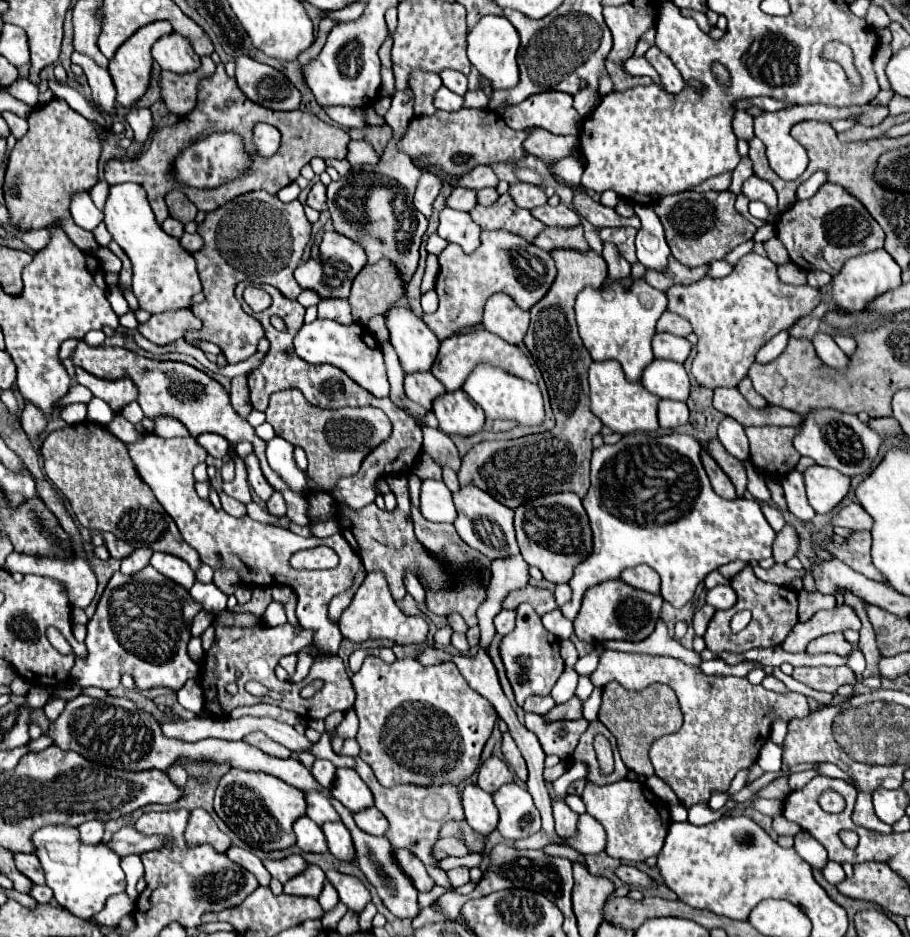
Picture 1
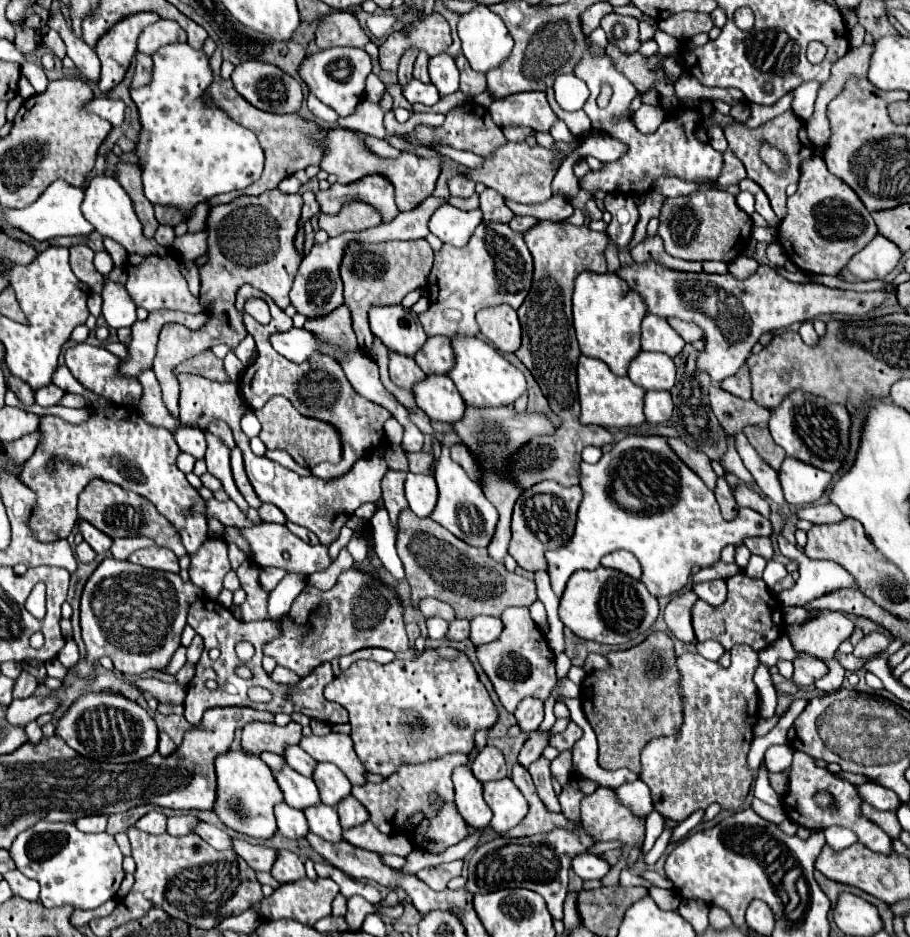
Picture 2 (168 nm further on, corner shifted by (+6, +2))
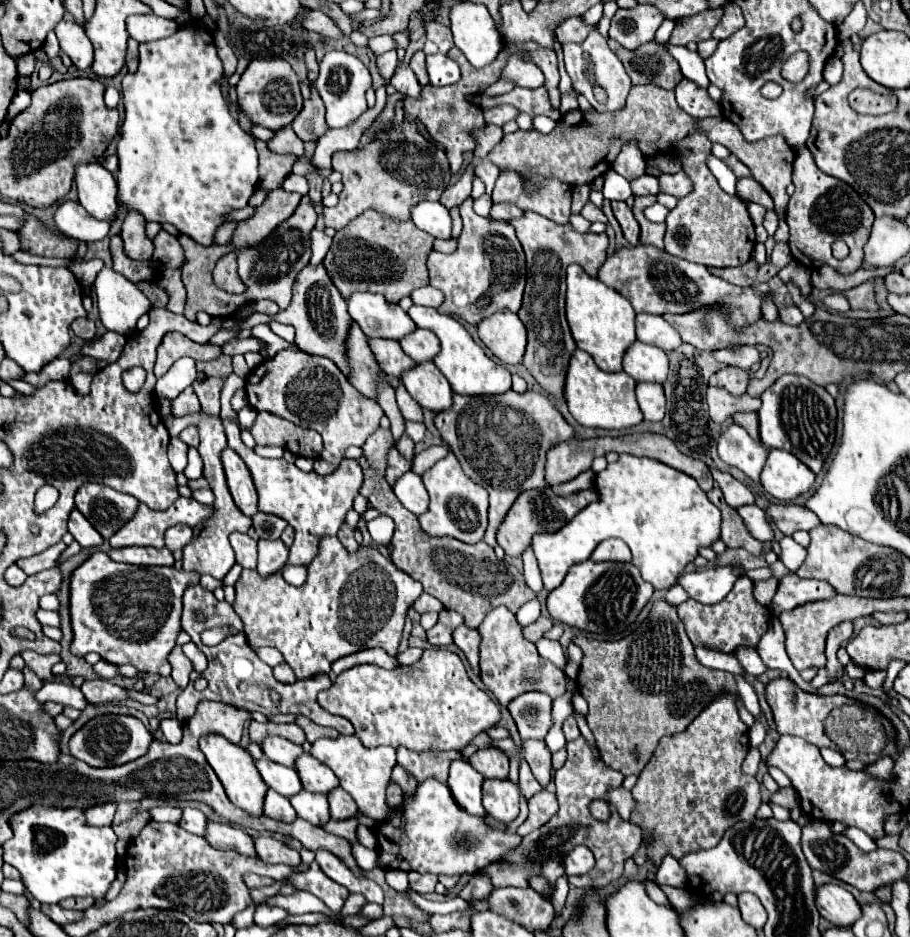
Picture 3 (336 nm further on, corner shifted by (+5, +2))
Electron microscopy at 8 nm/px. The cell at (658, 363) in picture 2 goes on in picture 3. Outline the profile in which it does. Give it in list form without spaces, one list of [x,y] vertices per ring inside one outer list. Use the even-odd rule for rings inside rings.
[[[634,342],[624,354],[624,372],[636,382],[658,382],[668,378],[668,356],[654,346]]]

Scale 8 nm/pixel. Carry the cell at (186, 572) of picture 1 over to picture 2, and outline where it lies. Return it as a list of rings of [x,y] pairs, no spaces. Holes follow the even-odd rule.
[[[151,546],[151,548],[137,550],[127,560],[133,562],[133,564],[139,564],[139,566],[145,566],[145,568],[155,568],[155,570],[165,570],[165,572],[179,572],[177,556],[171,554],[171,550],[161,548],[161,546]]]

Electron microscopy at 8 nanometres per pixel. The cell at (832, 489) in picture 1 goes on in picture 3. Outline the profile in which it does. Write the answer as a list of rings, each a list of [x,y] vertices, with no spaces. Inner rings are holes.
[[[772,450],[768,454],[766,466],[760,474],[764,490],[782,502],[790,502],[796,496],[812,490],[814,480],[816,474],[808,470],[808,466],[782,450]]]

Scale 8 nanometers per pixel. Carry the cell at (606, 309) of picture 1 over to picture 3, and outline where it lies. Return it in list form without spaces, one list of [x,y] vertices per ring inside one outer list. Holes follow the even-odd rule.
[[[578,264],[568,266],[566,282],[568,282],[566,318],[578,348],[588,352],[598,364],[598,368],[602,368],[604,372],[620,372],[622,356],[626,354],[628,346],[636,342],[636,334],[634,334],[636,312],[632,304],[624,296],[620,296],[616,290],[600,282],[598,278],[588,276]]]

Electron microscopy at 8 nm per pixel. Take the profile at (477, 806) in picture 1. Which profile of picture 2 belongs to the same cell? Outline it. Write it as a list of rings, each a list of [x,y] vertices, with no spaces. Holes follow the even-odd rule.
[[[457,766],[451,778],[455,784],[455,806],[465,818],[465,822],[473,828],[487,828],[493,814],[483,800],[483,784],[473,776],[469,766]]]

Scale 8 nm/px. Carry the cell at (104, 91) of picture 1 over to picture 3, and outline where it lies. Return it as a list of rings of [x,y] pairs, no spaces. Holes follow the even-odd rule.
[[[62,20],[54,28],[54,32],[60,40],[60,50],[74,60],[74,66],[78,70],[88,70],[94,62],[94,48],[92,48],[92,42],[88,40],[84,28],[78,26],[74,20],[72,22]]]

